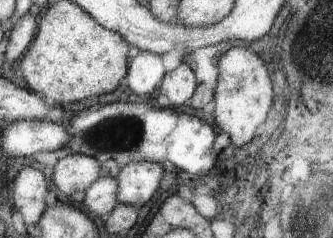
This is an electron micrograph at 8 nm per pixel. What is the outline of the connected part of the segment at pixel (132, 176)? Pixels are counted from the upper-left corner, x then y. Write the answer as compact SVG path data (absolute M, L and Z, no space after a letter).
M131 162L129 166L125 166L117 178L119 202L135 208L145 206L159 190L163 172L163 166L153 162Z

